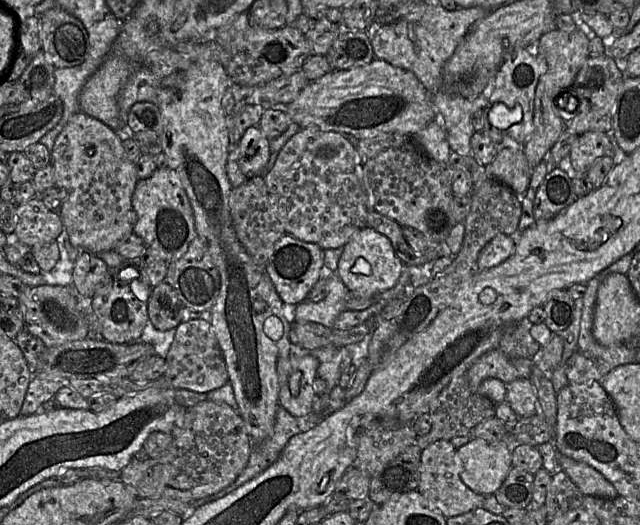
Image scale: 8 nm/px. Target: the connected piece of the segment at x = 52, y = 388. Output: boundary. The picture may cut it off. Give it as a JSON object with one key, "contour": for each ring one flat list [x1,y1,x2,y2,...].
{"contour":[[33,375,20,410,20,416,38,413,41,405,64,386,70,386,69,379,47,379,41,375]]}

